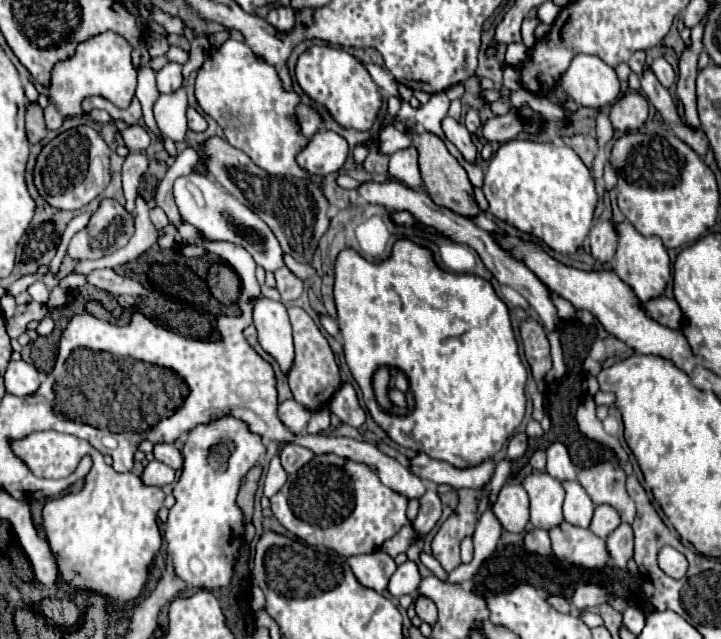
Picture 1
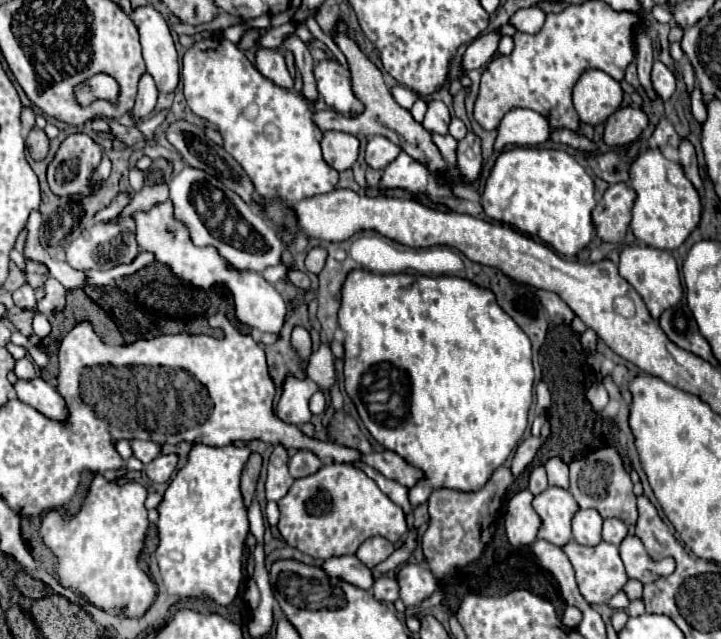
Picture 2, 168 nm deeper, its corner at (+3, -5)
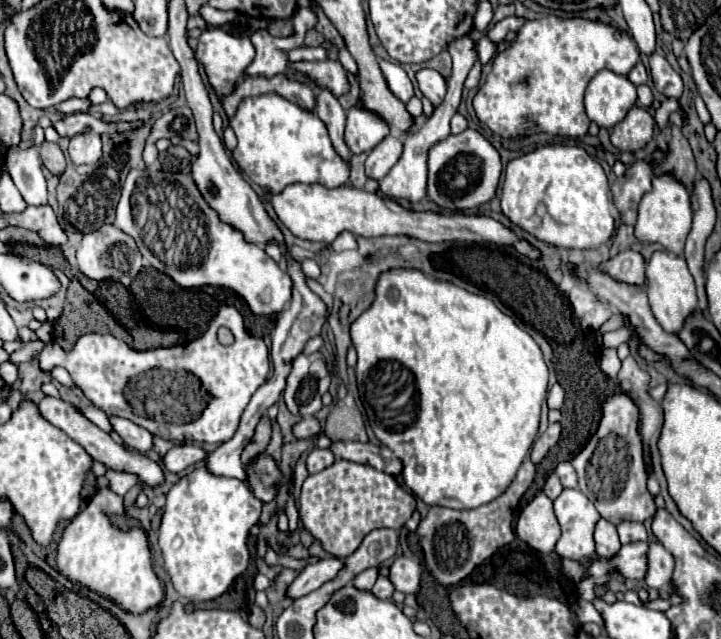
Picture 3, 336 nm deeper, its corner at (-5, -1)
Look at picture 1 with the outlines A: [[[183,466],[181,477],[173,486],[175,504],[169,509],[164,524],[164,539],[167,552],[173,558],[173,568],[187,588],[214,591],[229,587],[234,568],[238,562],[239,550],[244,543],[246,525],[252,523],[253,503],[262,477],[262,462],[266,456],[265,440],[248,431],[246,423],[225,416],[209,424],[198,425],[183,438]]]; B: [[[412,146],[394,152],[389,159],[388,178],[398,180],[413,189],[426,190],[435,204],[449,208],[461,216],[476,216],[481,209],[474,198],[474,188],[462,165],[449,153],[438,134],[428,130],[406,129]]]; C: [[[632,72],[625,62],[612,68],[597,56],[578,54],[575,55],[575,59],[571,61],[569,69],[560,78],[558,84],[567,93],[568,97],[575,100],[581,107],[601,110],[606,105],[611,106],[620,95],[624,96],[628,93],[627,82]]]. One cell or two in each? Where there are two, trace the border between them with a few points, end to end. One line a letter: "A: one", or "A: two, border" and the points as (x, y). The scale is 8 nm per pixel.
A: two, border (261, 464), (256, 464), (242, 478), (235, 499), (243, 514), (243, 521), (246, 524)
B: two, border (412, 144), (416, 149), (417, 165), (424, 187)
C: two, border (614, 68), (620, 83), (619, 92), (621, 94)

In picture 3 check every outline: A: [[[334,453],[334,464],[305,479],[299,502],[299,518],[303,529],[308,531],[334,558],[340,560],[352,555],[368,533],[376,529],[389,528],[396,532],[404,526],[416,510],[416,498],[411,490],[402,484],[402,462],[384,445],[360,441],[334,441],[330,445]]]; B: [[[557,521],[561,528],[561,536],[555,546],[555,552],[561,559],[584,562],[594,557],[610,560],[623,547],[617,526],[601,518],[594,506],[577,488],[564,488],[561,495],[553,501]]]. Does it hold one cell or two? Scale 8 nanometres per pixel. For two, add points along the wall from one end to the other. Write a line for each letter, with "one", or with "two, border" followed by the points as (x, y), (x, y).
A: two, border (335, 460), (343, 458), (361, 464), (369, 464), (377, 470), (387, 472), (399, 479)
B: two, border (600, 517), (596, 521), (593, 530), (595, 556)

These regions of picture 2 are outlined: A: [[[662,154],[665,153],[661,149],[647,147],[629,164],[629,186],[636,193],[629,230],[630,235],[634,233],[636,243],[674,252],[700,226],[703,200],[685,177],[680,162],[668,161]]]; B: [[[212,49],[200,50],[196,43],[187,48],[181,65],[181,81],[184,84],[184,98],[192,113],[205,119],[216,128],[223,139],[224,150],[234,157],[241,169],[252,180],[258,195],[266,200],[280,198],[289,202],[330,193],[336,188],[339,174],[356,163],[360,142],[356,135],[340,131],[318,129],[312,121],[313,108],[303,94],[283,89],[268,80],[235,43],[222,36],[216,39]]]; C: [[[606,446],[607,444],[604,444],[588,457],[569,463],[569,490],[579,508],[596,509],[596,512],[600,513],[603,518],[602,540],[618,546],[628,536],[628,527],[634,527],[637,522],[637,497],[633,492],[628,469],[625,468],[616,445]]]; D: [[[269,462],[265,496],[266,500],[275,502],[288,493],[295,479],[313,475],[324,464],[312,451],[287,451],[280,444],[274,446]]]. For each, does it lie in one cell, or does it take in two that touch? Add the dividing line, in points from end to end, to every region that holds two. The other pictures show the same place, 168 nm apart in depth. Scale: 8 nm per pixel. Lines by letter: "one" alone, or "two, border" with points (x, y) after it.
A: one
B: two, border (323, 132), (319, 142), (321, 157), (338, 174)
C: two, border (603, 518), (618, 518), (627, 527)
D: two, border (290, 451), (287, 468), (288, 473), (294, 479)

